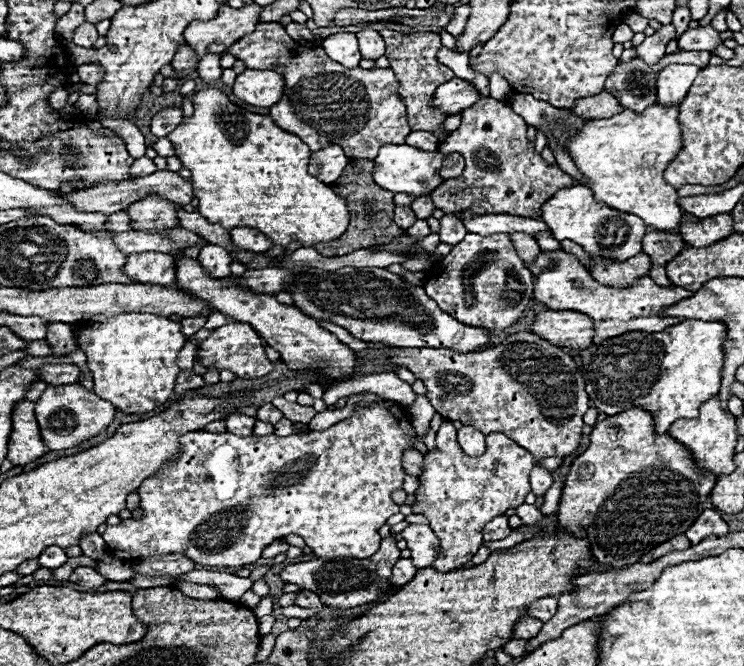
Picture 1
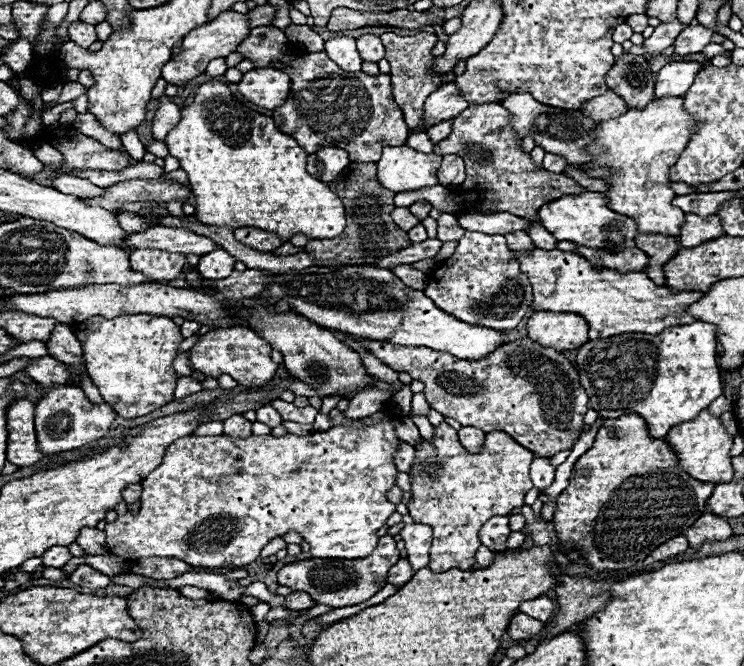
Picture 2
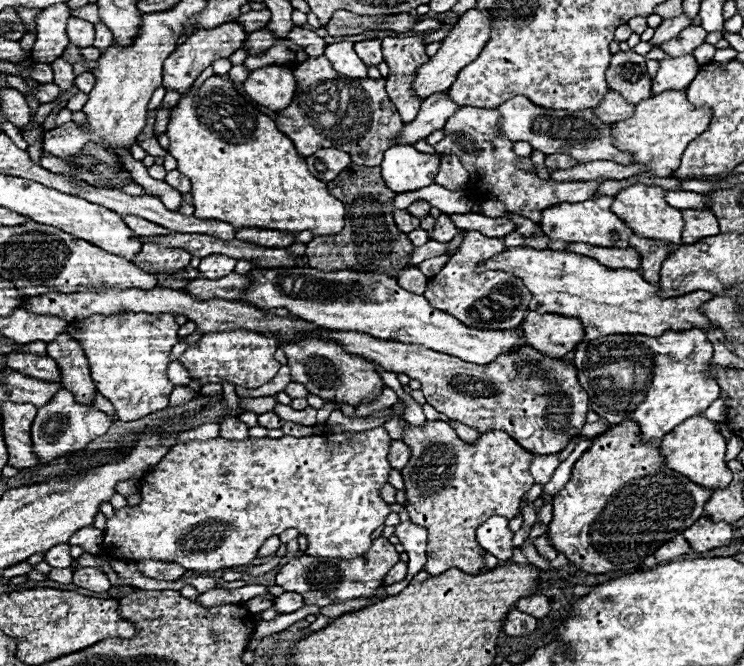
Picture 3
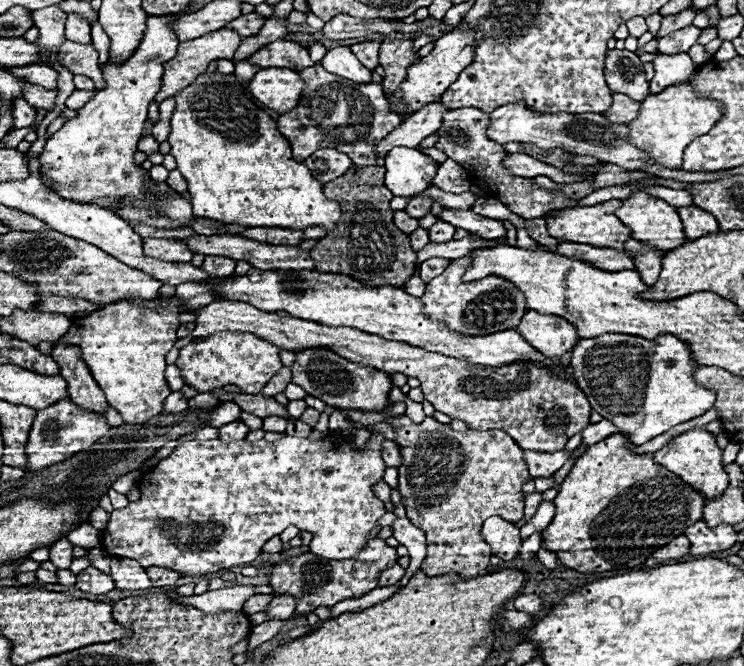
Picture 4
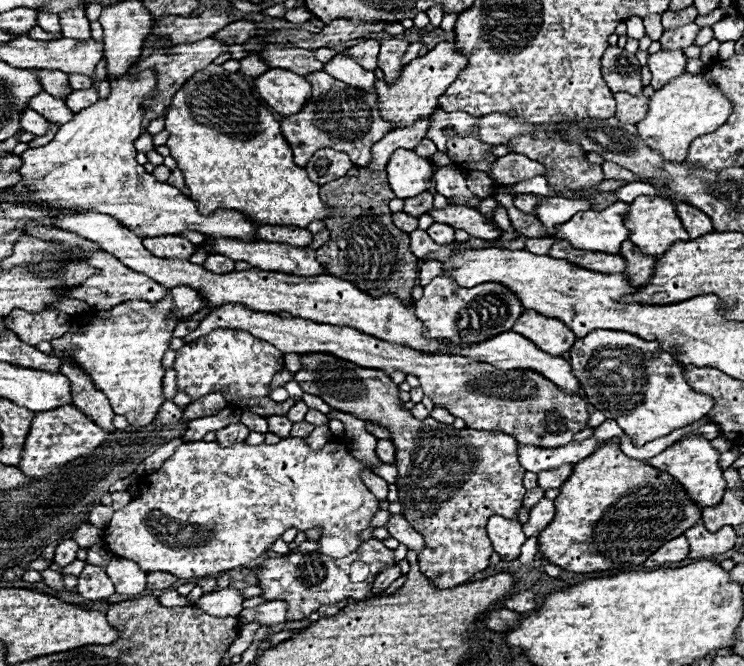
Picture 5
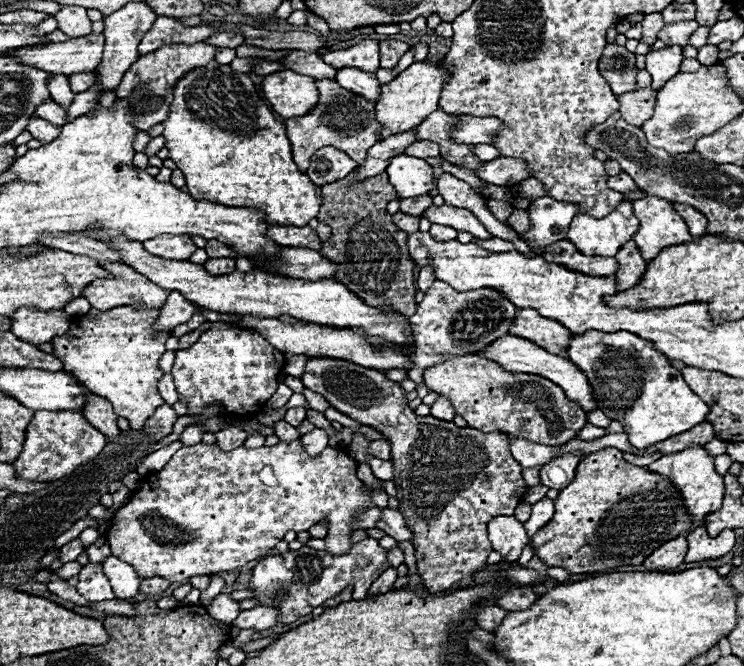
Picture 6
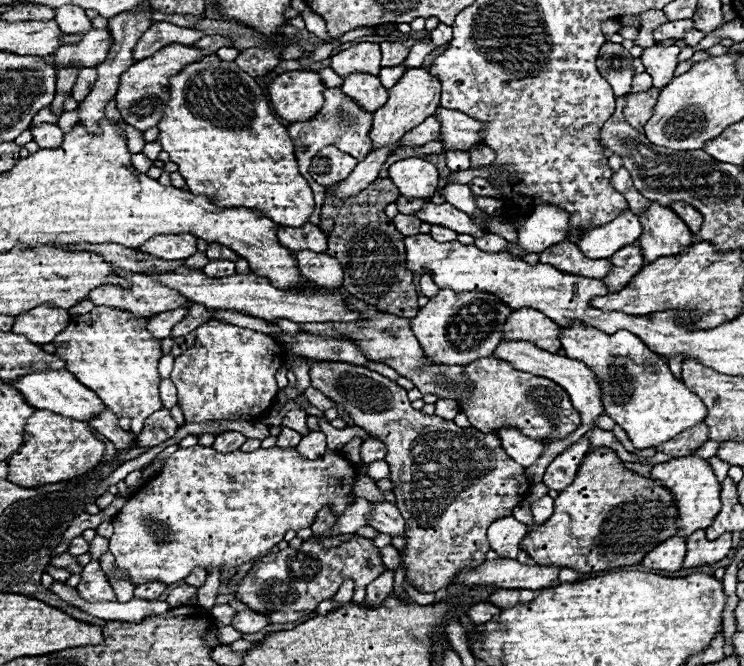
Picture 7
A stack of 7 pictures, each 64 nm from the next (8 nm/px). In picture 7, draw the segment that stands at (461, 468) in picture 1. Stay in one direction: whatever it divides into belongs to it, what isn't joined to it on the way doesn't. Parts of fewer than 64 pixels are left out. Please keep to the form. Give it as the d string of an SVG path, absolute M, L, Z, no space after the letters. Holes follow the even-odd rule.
M314 362L310 366L310 384L320 390L324 396L344 406L348 416L368 430L374 438L386 444L386 462L390 464L390 480L394 484L396 506L406 520L406 550L404 550L404 568L406 578L420 592L438 592L440 588L450 586L450 582L462 572L476 568L484 562L490 544L486 540L488 526L504 516L512 516L512 510L524 500L530 482L526 480L524 468L516 464L496 434L484 434L476 428L460 428L452 420L444 420L436 414L426 416L420 410L414 410L408 400L408 392L386 376L372 372L368 368L358 368L354 364L336 364L336 362Z

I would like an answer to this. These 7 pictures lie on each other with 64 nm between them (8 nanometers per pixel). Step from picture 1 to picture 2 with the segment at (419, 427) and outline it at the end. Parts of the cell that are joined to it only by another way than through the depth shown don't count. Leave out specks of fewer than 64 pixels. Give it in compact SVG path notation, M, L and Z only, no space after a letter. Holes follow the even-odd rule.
M420 392L420 394L414 394L414 396L412 396L412 414L428 416L428 410L430 410L430 406L428 406L424 394L422 394L422 392Z

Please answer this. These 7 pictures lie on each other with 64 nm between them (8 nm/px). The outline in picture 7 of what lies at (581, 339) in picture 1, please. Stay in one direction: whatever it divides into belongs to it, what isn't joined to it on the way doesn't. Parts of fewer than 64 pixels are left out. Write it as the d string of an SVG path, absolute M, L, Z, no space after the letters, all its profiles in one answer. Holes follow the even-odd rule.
M522 308L510 314L504 324L504 340L530 340L538 348L544 348L552 354L560 352L562 328L552 320L546 320L542 312L534 312L532 308Z

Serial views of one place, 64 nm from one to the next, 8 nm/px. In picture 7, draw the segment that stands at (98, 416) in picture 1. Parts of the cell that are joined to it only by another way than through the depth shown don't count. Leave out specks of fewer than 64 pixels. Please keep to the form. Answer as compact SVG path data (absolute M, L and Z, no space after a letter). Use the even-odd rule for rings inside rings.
M36 410L26 422L22 448L8 460L8 480L26 488L70 480L100 464L104 448L106 444L94 436L88 422Z

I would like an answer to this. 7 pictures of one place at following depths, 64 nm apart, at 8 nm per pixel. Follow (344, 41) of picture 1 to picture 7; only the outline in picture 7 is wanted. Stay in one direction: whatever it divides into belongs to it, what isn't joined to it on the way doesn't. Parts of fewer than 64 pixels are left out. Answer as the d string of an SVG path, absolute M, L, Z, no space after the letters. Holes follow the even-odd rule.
M348 74L342 78L340 86L350 98L358 100L362 108L368 112L376 112L384 100L386 100L386 88L380 84L378 76L366 76L366 74Z

